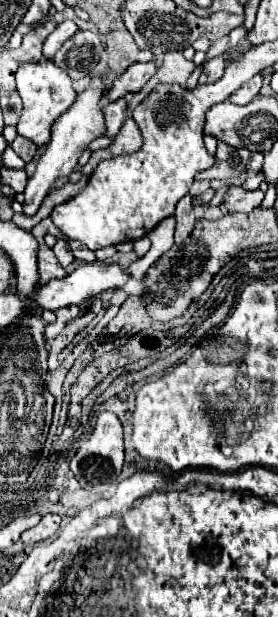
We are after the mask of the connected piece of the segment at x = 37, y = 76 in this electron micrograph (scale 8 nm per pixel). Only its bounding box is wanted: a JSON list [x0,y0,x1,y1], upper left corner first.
[16,61,76,147]

